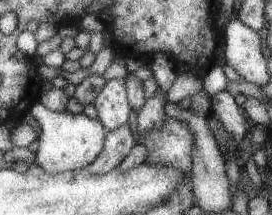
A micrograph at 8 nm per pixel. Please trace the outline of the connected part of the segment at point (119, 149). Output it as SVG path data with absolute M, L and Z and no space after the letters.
M124 124L115 130L108 132L107 138L103 141L103 150L99 157L86 167L88 174L106 174L115 169L120 162L124 161L124 156L135 146L132 130L128 124Z

